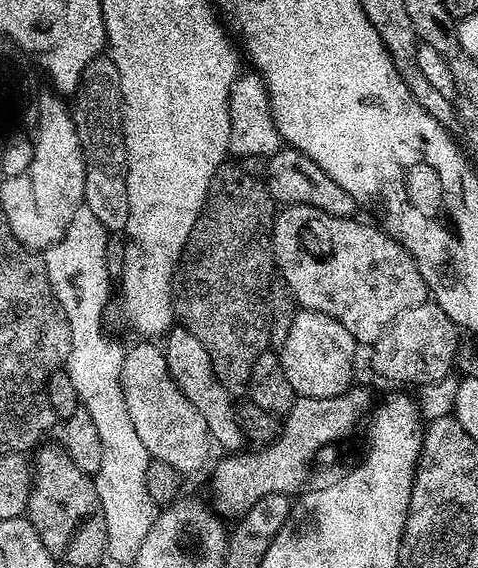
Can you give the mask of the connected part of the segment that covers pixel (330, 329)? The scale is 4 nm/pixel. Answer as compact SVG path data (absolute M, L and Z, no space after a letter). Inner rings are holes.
M303 309L292 319L291 326L288 327L287 334L283 337L283 346L278 346L277 352L281 365L285 369L286 378L289 379L290 386L293 387L293 391L296 395L301 397L312 397L313 399L329 399L333 395L341 395L347 389L352 388L353 381L351 381L351 376L355 373L355 349L357 350L357 343L353 339L353 335L349 335L349 331L345 331L345 327L341 327L341 323L337 319L333 319L327 313L315 313L312 309Z

